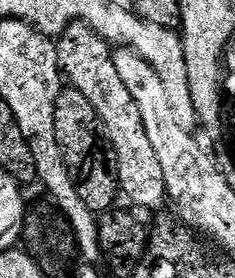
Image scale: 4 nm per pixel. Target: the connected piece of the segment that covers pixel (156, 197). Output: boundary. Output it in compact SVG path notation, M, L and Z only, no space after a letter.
M72 22L57 39L58 65L65 81L84 96L88 96L92 108L106 126L112 140L112 148L118 157L118 188L126 194L143 211L148 208L160 208L167 201L164 184L164 168L156 160L156 152L148 141L148 132L144 132L144 120L140 120L140 108L132 100L120 72L116 72L114 50L111 43L87 26L84 22Z

